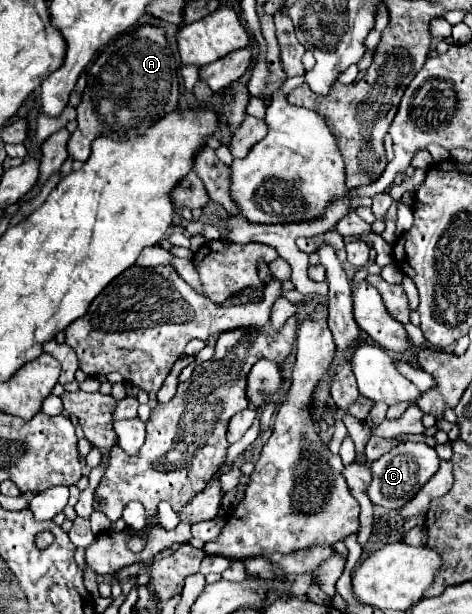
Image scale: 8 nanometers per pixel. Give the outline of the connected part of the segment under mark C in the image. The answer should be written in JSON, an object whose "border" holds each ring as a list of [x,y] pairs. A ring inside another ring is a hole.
{"border":[[[405,442],[405,444],[399,444],[397,448],[393,448],[391,452],[387,452],[385,456],[381,456],[379,460],[375,460],[371,464],[371,470],[373,470],[373,482],[367,490],[371,502],[379,504],[379,506],[385,506],[385,508],[399,510],[439,470],[439,456],[437,456],[435,448],[431,448],[429,444]]]}

